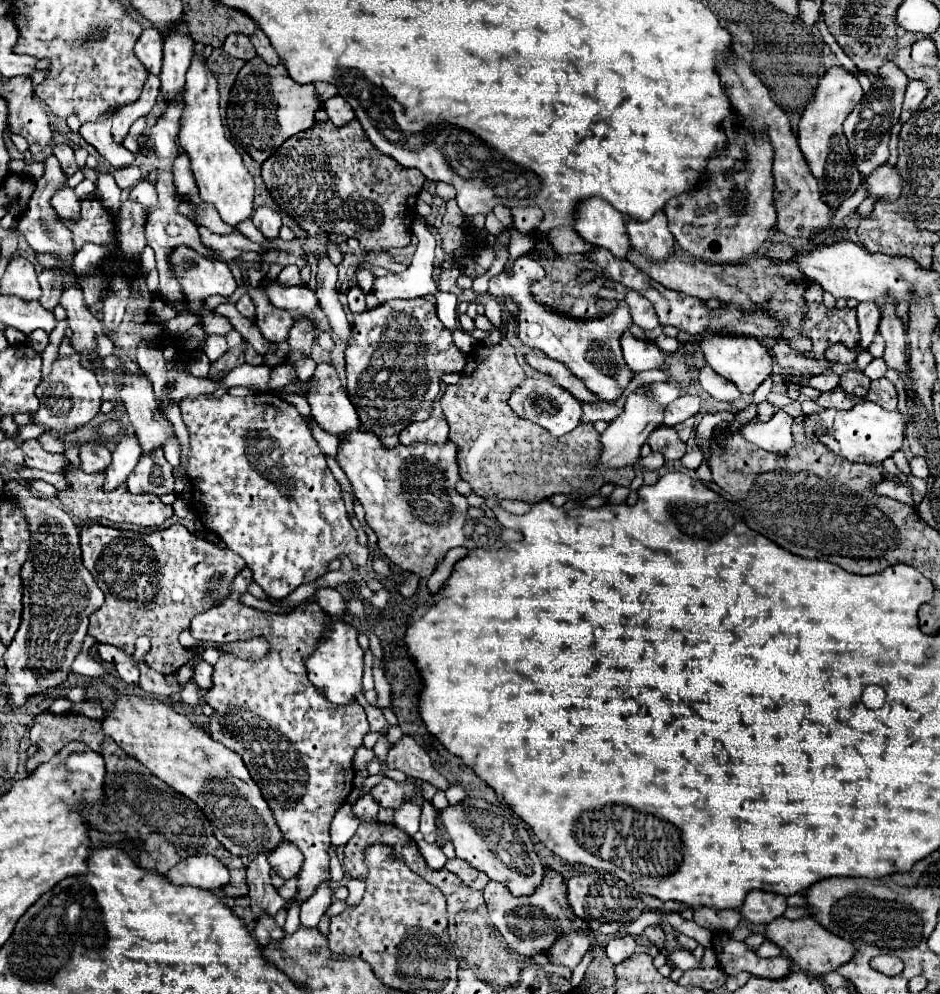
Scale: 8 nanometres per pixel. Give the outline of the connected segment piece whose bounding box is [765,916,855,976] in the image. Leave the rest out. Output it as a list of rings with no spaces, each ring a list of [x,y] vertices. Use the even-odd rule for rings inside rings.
[[[805,916],[801,920],[787,920],[787,918],[773,920],[767,926],[765,936],[767,936],[767,940],[775,942],[781,950],[785,950],[793,964],[797,964],[801,970],[815,974],[815,976],[829,974],[829,972],[837,970],[841,964],[847,964],[855,956],[855,948],[853,948],[853,944],[849,944],[849,940],[841,940],[839,936],[833,936],[829,930],[821,928],[821,924],[817,924],[809,916]]]

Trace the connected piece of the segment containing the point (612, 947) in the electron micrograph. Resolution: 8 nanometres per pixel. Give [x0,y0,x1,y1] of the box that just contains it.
[605,936,637,964]

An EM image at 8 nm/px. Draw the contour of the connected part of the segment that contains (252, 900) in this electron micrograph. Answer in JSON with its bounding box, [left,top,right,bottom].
[247,854,285,920]

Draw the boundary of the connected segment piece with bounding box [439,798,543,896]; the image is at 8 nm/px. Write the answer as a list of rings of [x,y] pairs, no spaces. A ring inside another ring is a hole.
[[[465,798],[457,806],[439,812],[447,836],[455,846],[457,858],[469,862],[473,868],[485,872],[489,880],[505,884],[513,896],[531,896],[543,880],[543,864],[533,850],[531,834],[523,824],[499,820],[493,804],[481,798]]]

